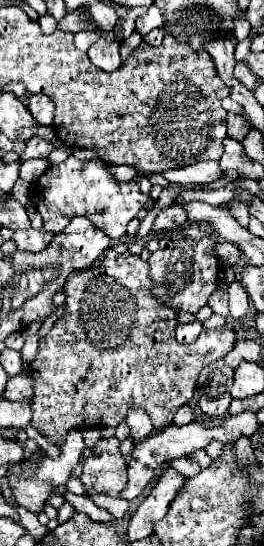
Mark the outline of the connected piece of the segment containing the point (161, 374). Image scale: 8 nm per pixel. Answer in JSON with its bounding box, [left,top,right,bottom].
[30,246,236,442]

